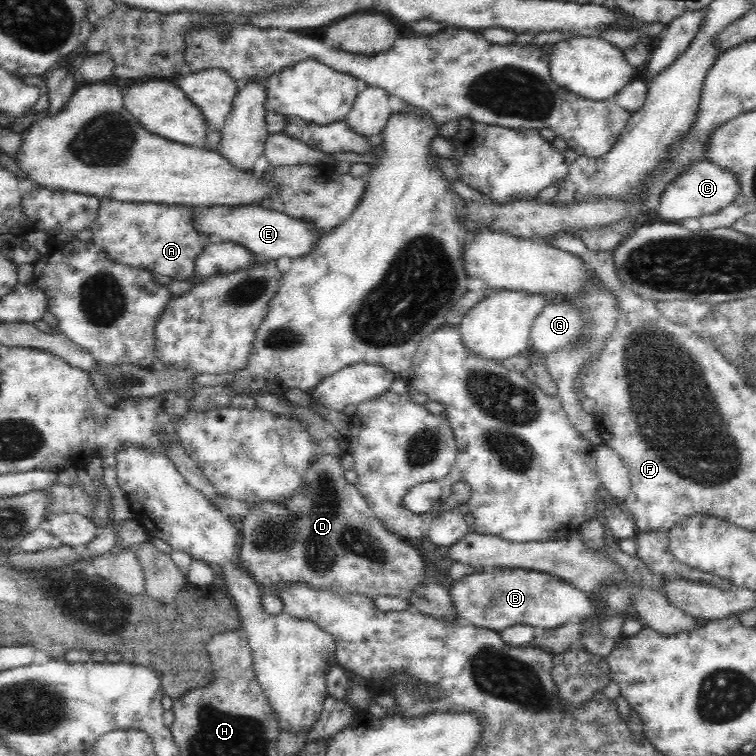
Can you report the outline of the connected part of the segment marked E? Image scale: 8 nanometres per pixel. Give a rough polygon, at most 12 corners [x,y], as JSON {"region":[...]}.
{"region":[[259,205],[194,207],[194,227],[259,262],[300,258],[314,223]]}

